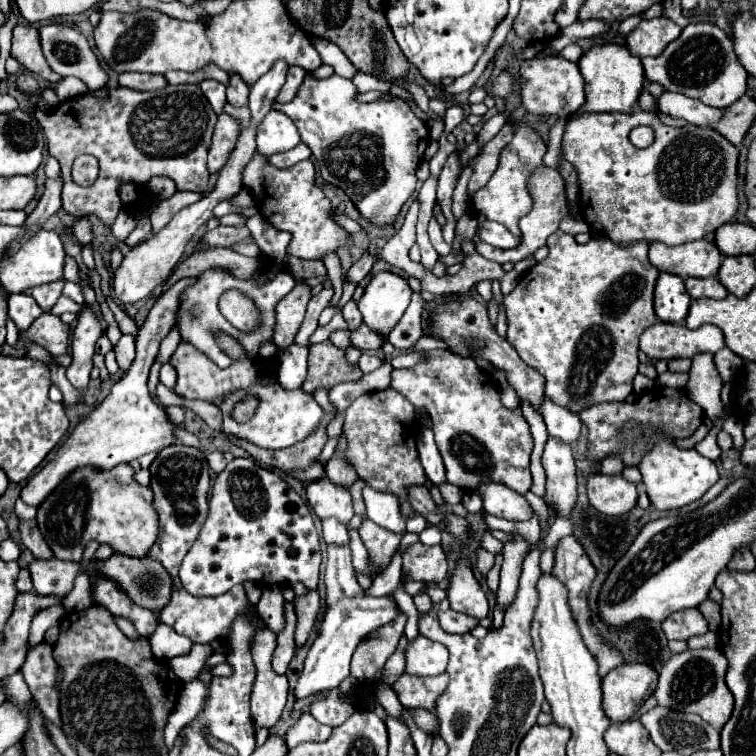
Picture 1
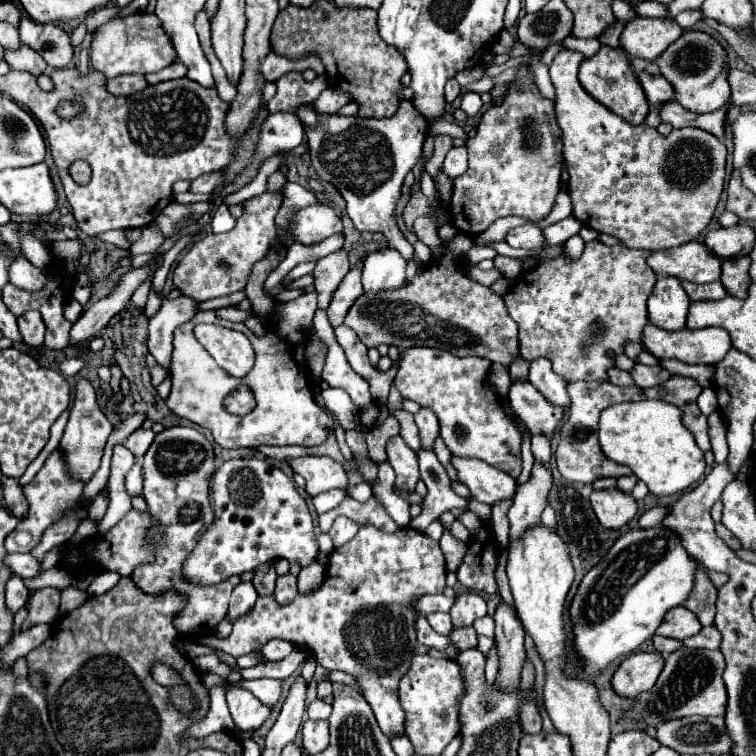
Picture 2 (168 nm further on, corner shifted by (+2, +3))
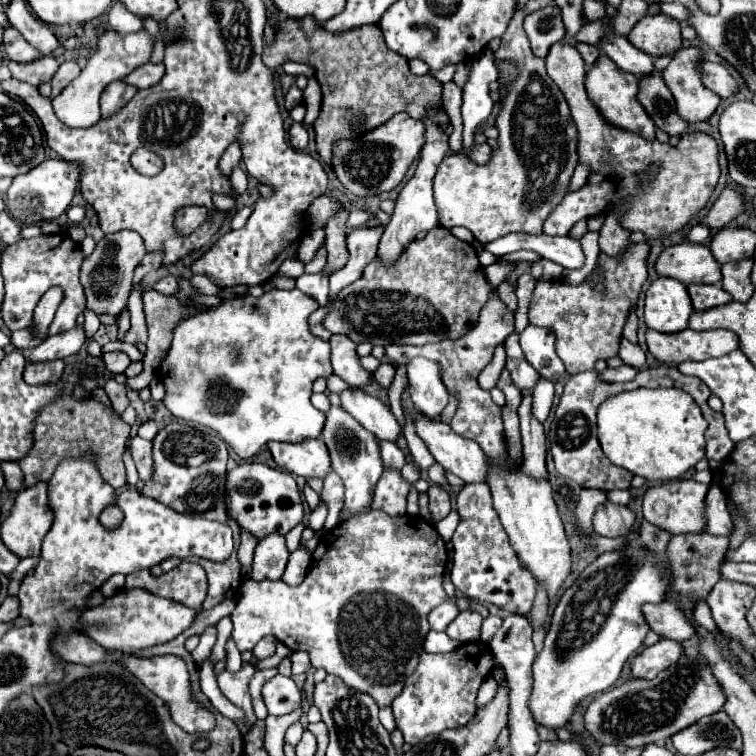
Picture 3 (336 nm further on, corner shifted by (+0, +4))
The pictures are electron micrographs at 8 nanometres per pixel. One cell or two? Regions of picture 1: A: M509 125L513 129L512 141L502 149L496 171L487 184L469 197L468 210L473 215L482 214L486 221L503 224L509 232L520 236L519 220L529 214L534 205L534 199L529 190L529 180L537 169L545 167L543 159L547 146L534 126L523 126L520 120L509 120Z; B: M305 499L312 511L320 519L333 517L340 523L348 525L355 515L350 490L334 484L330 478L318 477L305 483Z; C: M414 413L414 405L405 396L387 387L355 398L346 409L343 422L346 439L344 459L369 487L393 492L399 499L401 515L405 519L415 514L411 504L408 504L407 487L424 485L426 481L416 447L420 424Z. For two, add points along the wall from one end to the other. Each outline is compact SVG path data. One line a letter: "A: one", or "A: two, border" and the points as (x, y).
A: one
B: one
C: one

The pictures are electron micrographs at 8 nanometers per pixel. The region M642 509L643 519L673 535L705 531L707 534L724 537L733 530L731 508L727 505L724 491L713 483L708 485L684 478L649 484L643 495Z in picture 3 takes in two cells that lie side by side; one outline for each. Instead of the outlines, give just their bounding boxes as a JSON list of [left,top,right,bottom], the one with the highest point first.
[[643,478,708,535],[704,483,732,537]]

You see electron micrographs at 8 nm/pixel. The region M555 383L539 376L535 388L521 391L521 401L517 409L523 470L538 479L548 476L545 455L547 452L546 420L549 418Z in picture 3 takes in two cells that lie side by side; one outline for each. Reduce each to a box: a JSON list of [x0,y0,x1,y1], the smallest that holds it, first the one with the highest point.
[[532,376,555,424],[517,391,548,479]]

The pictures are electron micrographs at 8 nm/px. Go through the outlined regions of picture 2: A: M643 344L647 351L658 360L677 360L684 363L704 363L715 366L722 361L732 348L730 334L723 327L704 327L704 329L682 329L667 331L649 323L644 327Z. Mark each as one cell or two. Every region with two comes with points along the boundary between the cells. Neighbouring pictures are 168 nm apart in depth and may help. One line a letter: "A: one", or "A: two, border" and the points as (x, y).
A: one

